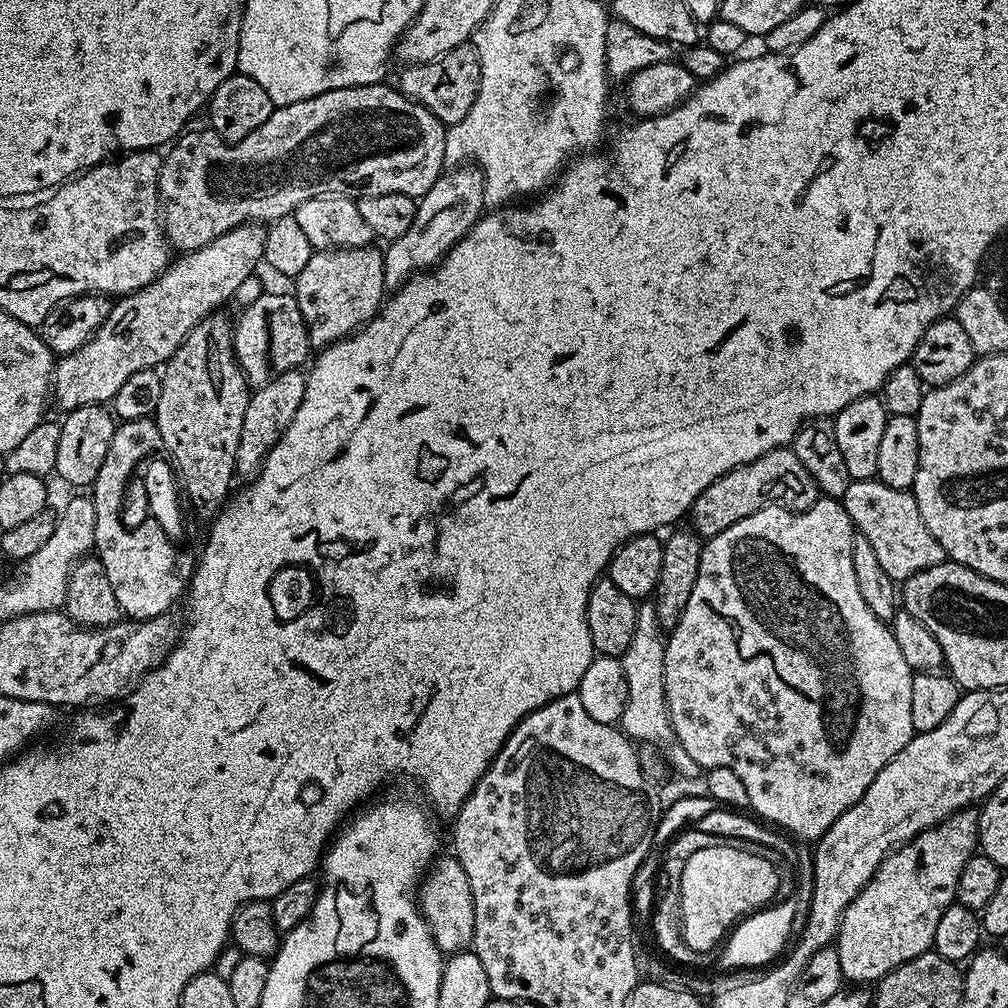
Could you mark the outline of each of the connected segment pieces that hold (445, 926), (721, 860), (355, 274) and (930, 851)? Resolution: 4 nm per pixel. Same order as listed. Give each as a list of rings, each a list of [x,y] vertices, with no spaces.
[[[441,855],[429,867],[419,889],[420,913],[428,922],[428,929],[441,953],[463,952],[471,945],[474,934],[474,894],[470,892],[470,878],[456,860],[455,855]]]
[[[715,846],[700,850],[684,861],[681,884],[681,934],[692,948],[706,946],[718,934],[726,922],[770,895],[776,868],[770,862],[759,860],[757,855],[744,854],[727,846]]]
[[[376,246],[313,251],[310,262],[295,276],[294,295],[305,319],[311,347],[329,348],[363,328],[379,313],[386,299],[384,253]]]
[[[969,806],[888,853],[840,919],[834,947],[845,981],[868,986],[929,951],[934,929],[956,898],[958,874],[978,848],[978,812]]]

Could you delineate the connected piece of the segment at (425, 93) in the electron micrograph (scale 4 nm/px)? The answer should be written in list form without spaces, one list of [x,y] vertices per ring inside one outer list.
[[[469,42],[454,46],[454,50],[436,60],[425,64],[409,64],[403,71],[398,81],[400,91],[414,102],[426,106],[430,114],[437,116],[445,126],[462,122],[462,118],[470,114],[470,106],[474,106],[474,98],[480,89],[480,63],[475,44]]]

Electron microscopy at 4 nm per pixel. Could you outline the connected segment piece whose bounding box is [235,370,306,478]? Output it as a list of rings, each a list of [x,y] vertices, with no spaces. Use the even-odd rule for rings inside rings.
[[[295,370],[280,373],[263,387],[257,387],[249,395],[246,406],[246,418],[242,418],[242,438],[236,451],[235,475],[254,478],[260,472],[260,465],[270,454],[270,450],[282,438],[286,426],[294,422],[294,414],[298,414],[298,406],[302,406],[302,394],[306,376],[303,371]]]

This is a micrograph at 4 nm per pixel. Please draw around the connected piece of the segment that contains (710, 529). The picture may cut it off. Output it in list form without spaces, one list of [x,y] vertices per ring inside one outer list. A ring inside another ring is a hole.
[[[791,447],[775,448],[762,458],[754,458],[754,462],[746,462],[710,482],[702,494],[692,503],[690,513],[691,527],[697,536],[711,538],[722,534],[734,522],[742,522],[742,518],[750,518],[750,514],[758,514],[758,510],[779,506],[794,512],[805,512],[816,501],[821,499],[822,493],[817,488],[814,478],[798,462],[798,458],[792,453]]]

